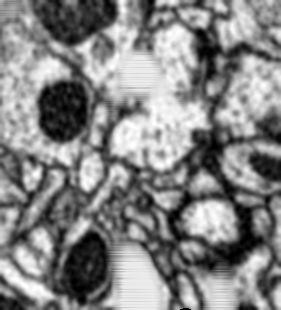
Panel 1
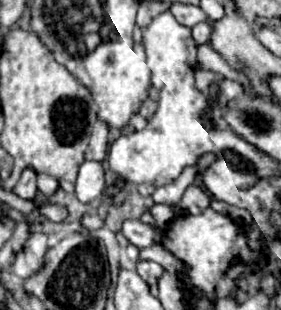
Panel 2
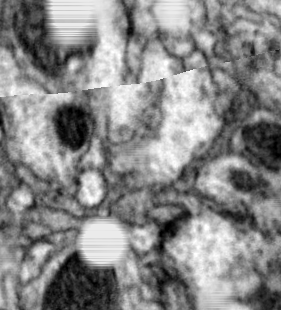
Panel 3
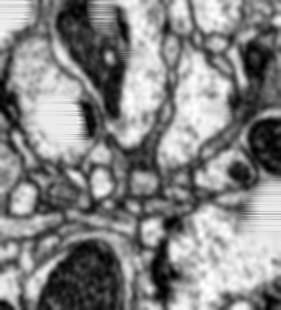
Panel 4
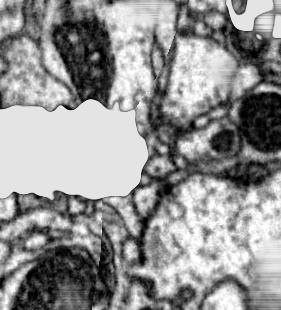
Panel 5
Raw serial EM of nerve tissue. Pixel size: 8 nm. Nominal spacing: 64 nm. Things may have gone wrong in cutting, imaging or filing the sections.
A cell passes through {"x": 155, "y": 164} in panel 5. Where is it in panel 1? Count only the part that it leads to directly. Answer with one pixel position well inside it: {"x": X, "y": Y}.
{"x": 203, "y": 182}

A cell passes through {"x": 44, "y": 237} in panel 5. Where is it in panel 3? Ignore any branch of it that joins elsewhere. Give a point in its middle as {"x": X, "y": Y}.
{"x": 41, "y": 249}

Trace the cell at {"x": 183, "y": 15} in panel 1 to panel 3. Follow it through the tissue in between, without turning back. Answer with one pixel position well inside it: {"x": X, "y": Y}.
{"x": 181, "y": 48}

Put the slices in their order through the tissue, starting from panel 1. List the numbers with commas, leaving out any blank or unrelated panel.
1, 2, 3, 4, 5

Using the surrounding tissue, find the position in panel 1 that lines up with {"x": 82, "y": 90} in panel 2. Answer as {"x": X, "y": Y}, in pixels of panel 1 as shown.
{"x": 77, "y": 81}

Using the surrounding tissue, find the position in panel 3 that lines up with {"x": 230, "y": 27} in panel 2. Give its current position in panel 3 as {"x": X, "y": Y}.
{"x": 220, "y": 54}

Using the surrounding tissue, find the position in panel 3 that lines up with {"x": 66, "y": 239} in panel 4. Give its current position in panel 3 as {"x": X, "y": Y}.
{"x": 60, "y": 247}

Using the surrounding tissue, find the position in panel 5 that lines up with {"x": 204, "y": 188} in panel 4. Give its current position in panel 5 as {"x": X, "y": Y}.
{"x": 196, "y": 161}

